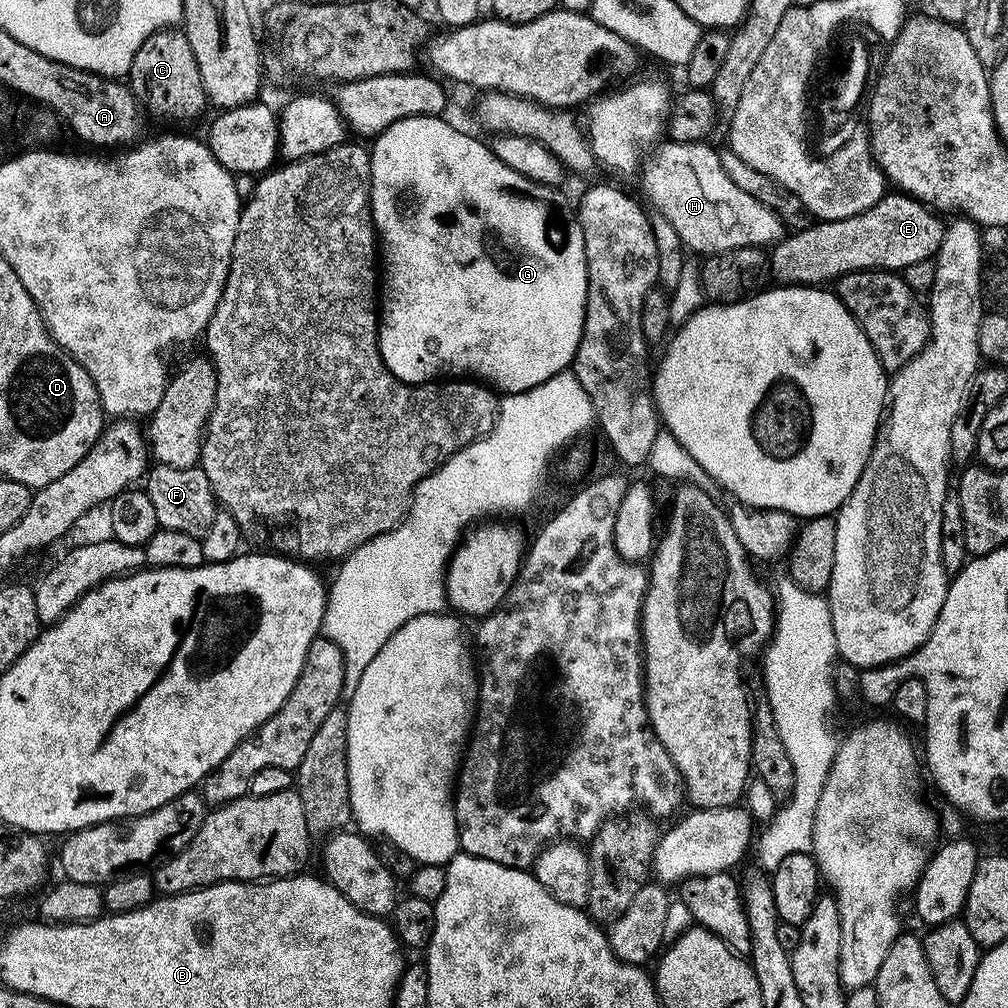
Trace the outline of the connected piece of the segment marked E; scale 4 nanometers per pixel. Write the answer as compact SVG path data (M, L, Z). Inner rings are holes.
M885 194L876 205L853 217L842 218L840 221L812 222L809 228L801 232L785 235L771 249L766 264L772 267L773 281L784 286L824 286L848 272L866 272L869 270L904 270L900 268L912 268L923 260L931 261L942 246L945 221L940 221L937 215L928 205L912 199L903 194Z

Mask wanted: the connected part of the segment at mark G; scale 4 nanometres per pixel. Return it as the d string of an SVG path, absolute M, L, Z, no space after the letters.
M408 116L404 120L394 121L385 132L381 132L375 137L374 143L371 145L370 155L372 157L372 223L378 237L378 256L382 261L382 275L378 280L378 335L380 337L380 353L382 354L382 362L390 370L390 374L394 374L394 378L398 378L403 384L427 384L436 382L441 377L448 378L475 378L477 381L483 382L485 385L491 386L497 393L511 394L514 392L525 392L534 386L538 386L542 382L546 382L554 374L565 371L571 365L572 359L576 356L578 350L578 342L582 338L582 330L584 329L584 307L586 306L586 298L588 297L588 275L586 274L586 254L584 253L584 239L582 238L582 230L579 223L563 220L560 212L547 200L549 189L539 184L533 184L527 180L522 174L518 174L514 170L510 170L510 166L506 166L506 162L502 162L492 153L491 147L487 143L484 144L480 140L475 140L472 136L467 136L464 132L459 132L452 124L447 124L444 118L440 116Z

